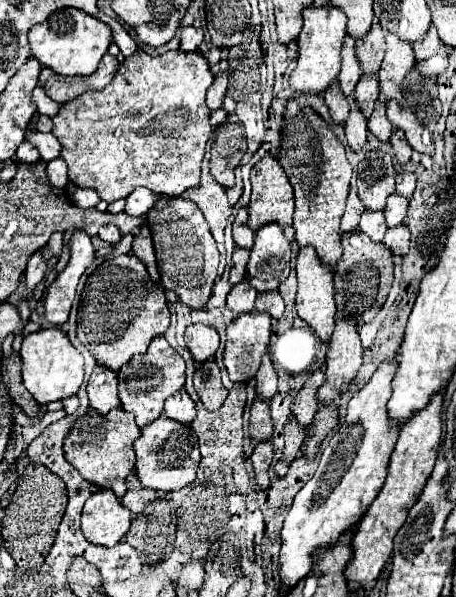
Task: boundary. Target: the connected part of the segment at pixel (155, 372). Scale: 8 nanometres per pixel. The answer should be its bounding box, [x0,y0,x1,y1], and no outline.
[119,336,185,428]

